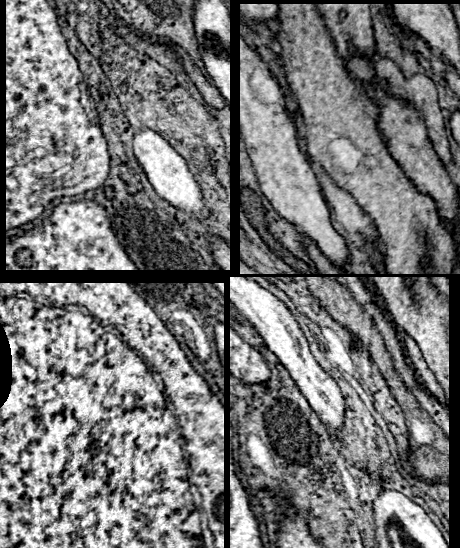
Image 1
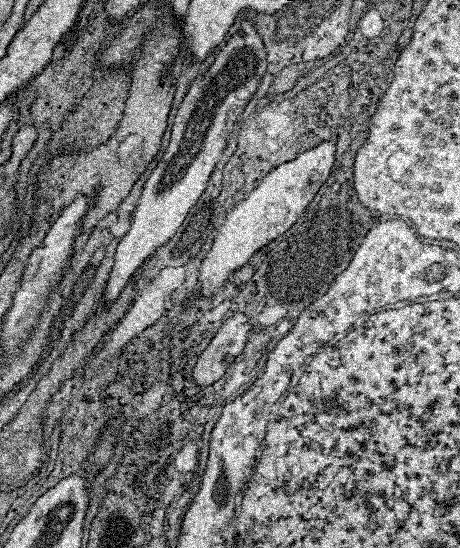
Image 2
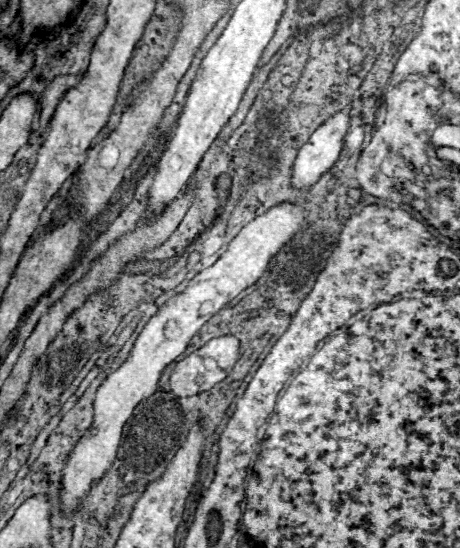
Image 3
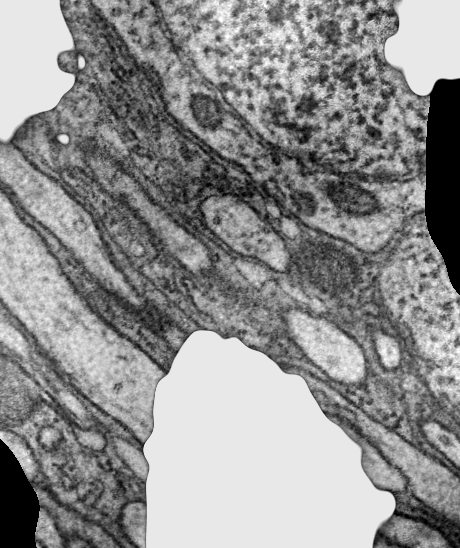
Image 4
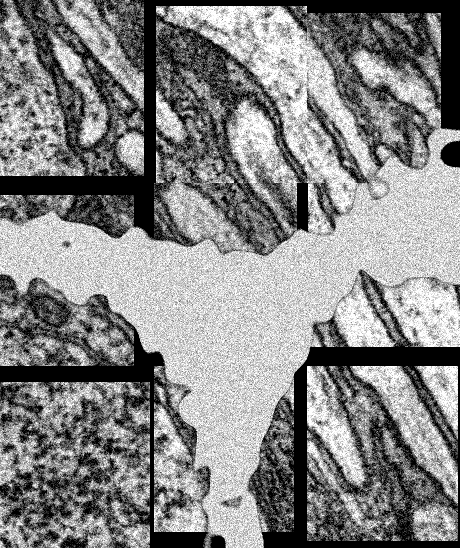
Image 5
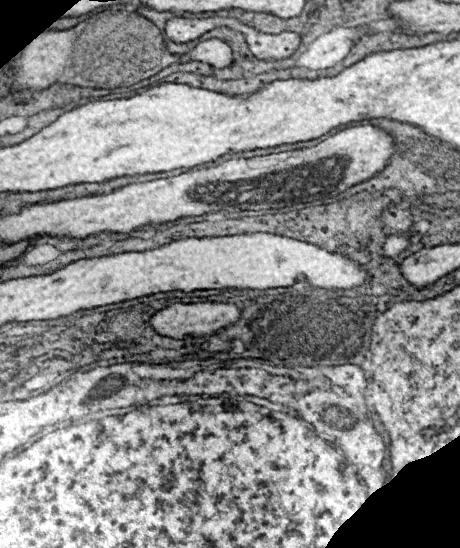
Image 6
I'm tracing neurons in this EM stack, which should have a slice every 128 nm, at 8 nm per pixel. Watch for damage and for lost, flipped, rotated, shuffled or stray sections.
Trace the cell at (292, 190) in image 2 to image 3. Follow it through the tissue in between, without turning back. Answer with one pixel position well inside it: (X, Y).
(319, 154)

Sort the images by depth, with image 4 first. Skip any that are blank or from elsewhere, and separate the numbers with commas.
4, 5, 6, 2, 1, 3

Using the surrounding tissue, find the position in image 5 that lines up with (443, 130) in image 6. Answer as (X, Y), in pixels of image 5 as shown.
(202, 25)

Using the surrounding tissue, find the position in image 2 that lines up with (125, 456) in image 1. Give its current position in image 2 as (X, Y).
(318, 450)

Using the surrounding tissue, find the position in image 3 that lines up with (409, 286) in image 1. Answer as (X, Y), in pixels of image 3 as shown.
(35, 274)

